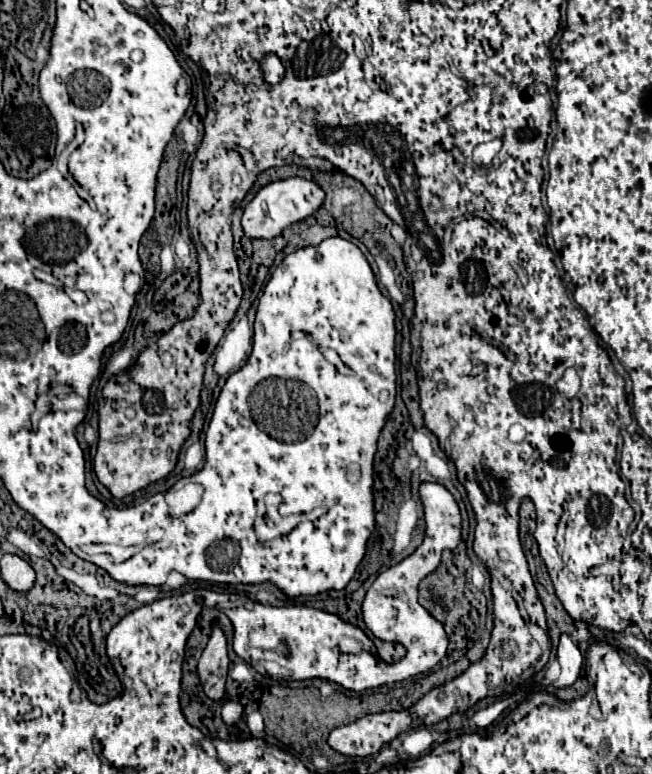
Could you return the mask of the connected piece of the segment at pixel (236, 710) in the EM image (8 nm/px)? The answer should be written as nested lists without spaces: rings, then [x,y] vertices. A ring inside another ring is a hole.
[[[232,701],[224,703],[224,707],[222,707],[222,719],[226,725],[236,725],[242,719],[242,713],[244,713],[244,707],[236,705]]]

